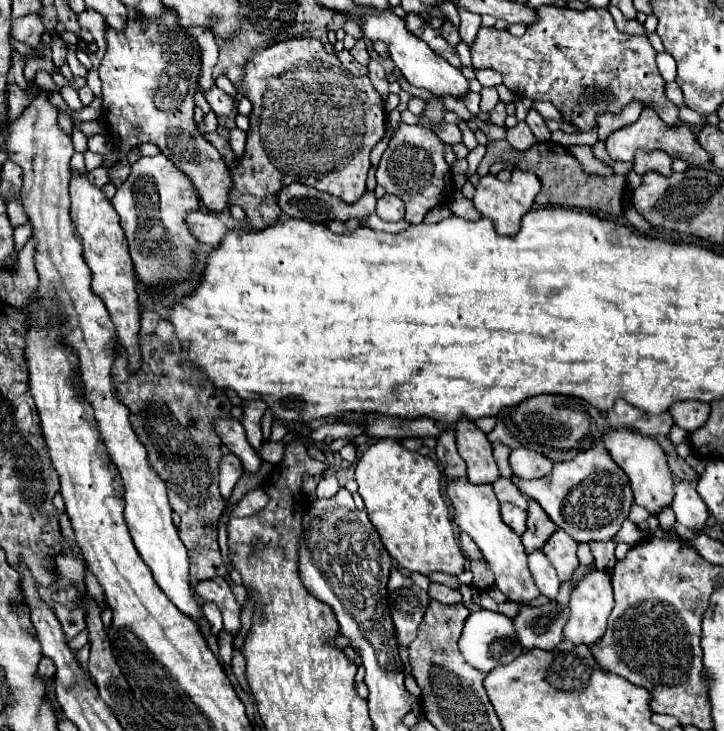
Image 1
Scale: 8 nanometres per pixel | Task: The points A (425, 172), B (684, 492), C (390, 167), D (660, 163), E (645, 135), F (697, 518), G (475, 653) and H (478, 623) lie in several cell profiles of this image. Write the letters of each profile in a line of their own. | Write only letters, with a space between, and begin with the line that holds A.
A C
B F
D
E
G H

